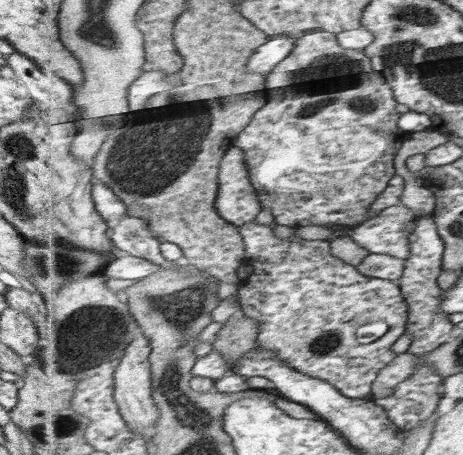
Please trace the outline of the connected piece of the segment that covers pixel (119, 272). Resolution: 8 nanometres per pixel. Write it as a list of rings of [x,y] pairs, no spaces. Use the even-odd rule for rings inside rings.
[[[119,253],[116,259],[104,269],[102,275],[104,275],[106,279],[139,280],[158,272],[160,269],[162,269],[162,267],[149,259]]]

